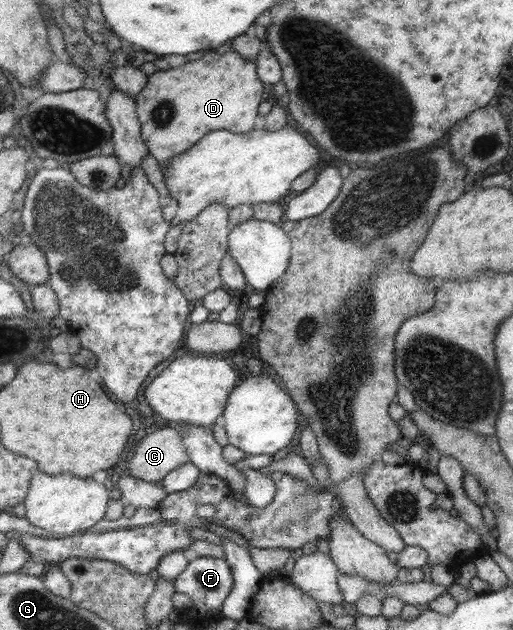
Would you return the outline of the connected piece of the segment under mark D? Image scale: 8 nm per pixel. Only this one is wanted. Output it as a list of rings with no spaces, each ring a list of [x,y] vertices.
[[[233,48],[223,54],[206,52],[200,60],[186,62],[180,68],[160,72],[160,66],[148,76],[148,83],[134,98],[137,105],[139,122],[142,124],[142,135],[147,143],[149,153],[158,160],[162,167],[178,154],[184,154],[198,141],[215,130],[229,130],[236,134],[252,132],[254,120],[258,116],[258,108],[263,101],[264,82],[258,75],[257,63],[248,61]]]

